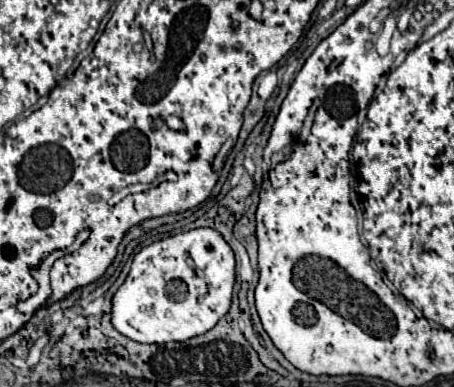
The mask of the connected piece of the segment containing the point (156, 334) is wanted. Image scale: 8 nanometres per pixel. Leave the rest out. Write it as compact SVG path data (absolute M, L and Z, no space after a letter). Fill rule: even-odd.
M197 228L189 232L175 234L171 238L153 242L135 254L131 270L123 286L113 296L113 326L123 336L145 342L145 344L165 344L171 340L183 342L193 336L211 330L221 316L227 314L231 304L235 284L235 256L223 236L213 228Z

